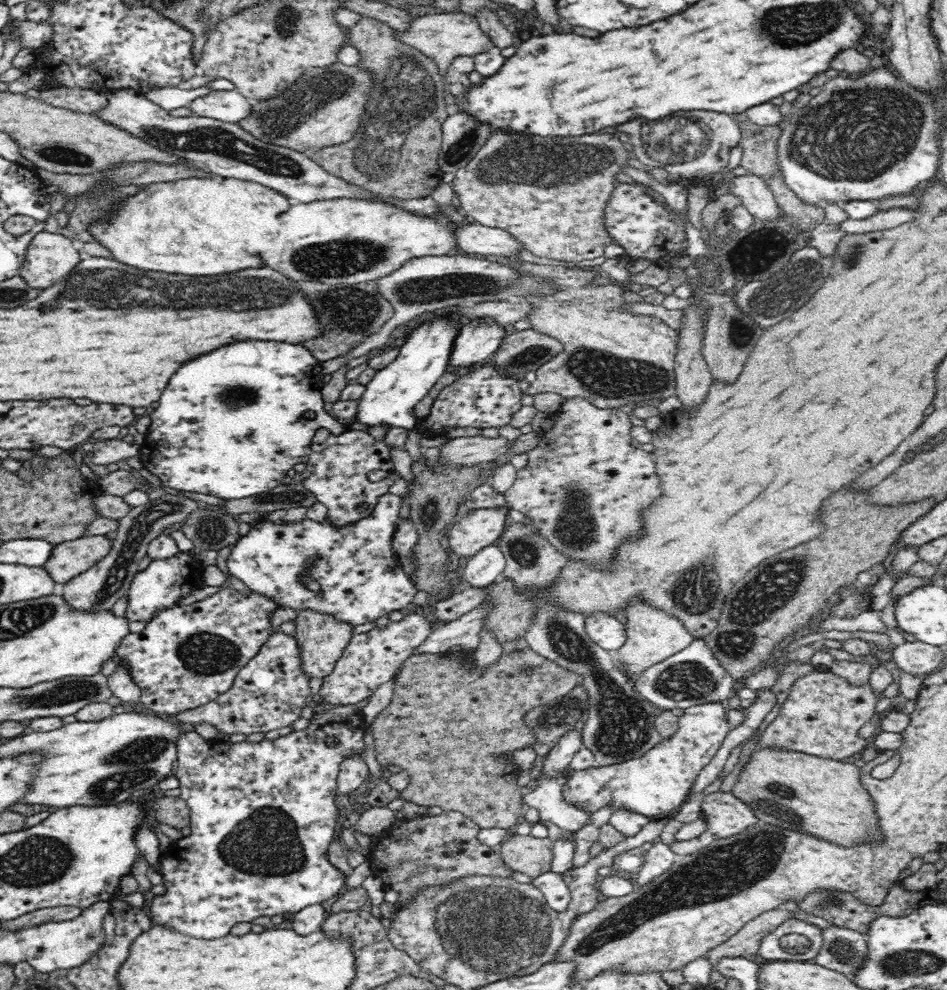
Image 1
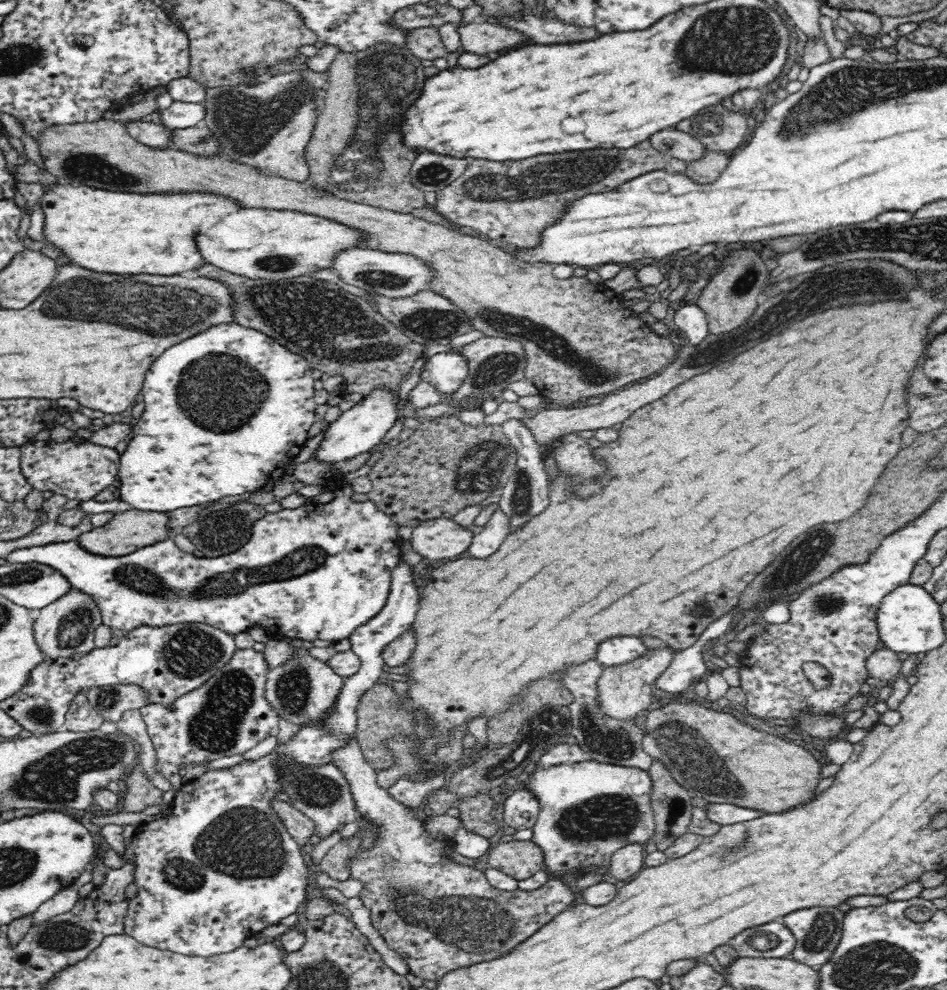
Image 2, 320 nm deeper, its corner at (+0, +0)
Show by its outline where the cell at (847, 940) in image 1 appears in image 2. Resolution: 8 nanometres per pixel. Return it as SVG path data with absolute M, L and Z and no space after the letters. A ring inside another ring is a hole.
M812 906L781 916L778 920L792 931L796 941L789 957L813 968L822 966L840 942L844 915L837 906Z

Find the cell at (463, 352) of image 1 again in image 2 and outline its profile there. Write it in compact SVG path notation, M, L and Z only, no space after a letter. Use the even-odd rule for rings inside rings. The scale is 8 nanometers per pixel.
M436 353L430 357L421 370L421 380L430 383L437 395L451 395L462 386L468 375L467 362L462 353Z

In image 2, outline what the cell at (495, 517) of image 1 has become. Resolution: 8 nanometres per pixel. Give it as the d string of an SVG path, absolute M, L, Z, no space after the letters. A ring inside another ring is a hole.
M447 518L419 522L413 527L409 542L422 558L456 558L468 550L475 530Z

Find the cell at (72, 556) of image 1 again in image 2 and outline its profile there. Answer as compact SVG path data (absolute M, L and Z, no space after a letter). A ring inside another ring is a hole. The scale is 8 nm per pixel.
M132 509L120 514L114 513L114 516L104 526L99 526L89 531L86 530L76 539L80 546L89 552L99 554L100 556L115 557L132 554L136 549L141 549L145 546L150 546L152 543L173 537L174 534L171 532L171 526L169 526L168 513L144 512Z

